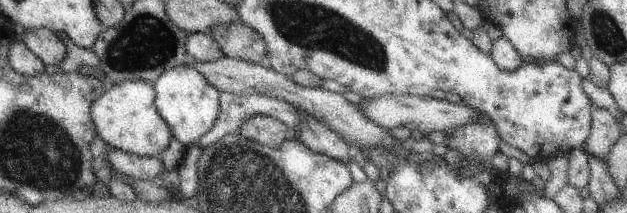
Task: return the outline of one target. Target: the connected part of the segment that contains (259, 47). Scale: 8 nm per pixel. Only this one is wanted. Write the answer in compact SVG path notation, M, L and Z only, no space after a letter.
M239 20L237 23L214 26L210 33L226 57L247 63L263 64L266 61L264 38Z

